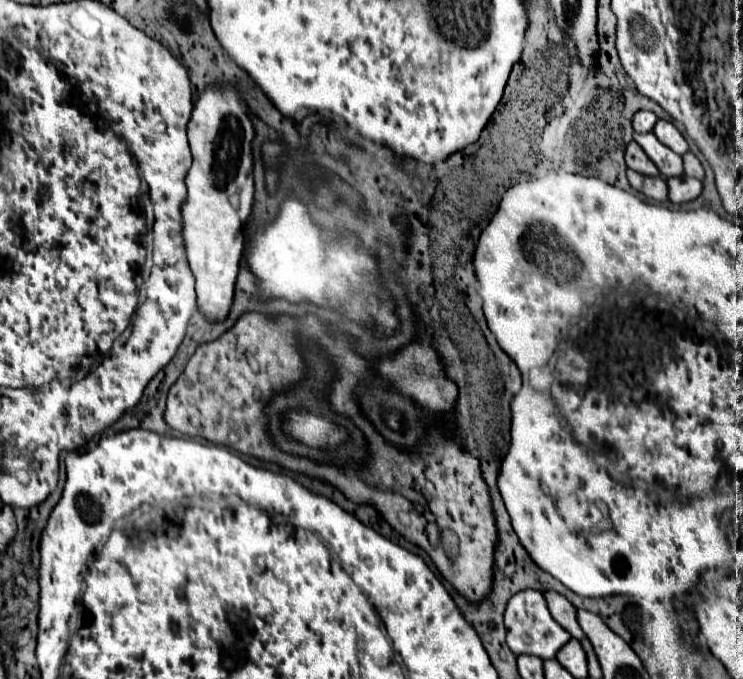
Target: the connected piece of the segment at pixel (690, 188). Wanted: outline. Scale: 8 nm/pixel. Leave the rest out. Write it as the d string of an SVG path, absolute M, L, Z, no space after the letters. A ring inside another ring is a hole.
M670 177L668 181L668 199L672 203L686 203L686 201L694 201L700 191L702 191L702 183L694 177Z

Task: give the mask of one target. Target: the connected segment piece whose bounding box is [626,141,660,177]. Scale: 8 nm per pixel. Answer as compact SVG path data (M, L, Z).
M634 141L626 147L626 165L628 165L628 169L634 169L634 171L638 171L642 175L648 175L648 177L658 177L660 175L658 169L648 159L648 155Z

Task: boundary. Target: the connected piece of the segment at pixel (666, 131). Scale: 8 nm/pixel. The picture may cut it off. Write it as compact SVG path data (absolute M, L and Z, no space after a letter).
M660 119L660 121L654 125L652 133L658 137L658 141L662 141L662 143L664 143L666 147L670 147L674 153L684 155L684 153L688 151L686 139L680 135L680 131L678 131L670 121Z

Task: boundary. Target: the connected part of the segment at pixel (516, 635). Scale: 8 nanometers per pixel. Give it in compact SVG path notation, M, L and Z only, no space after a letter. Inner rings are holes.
M526 589L520 591L516 595L510 597L506 613L504 613L504 623L506 623L506 641L512 653L516 655L536 655L540 659L552 659L556 657L558 649L562 645L566 645L566 641L570 641L570 633L566 629L562 629L550 615L544 595L540 591L534 589ZM530 649L530 651L528 651Z

